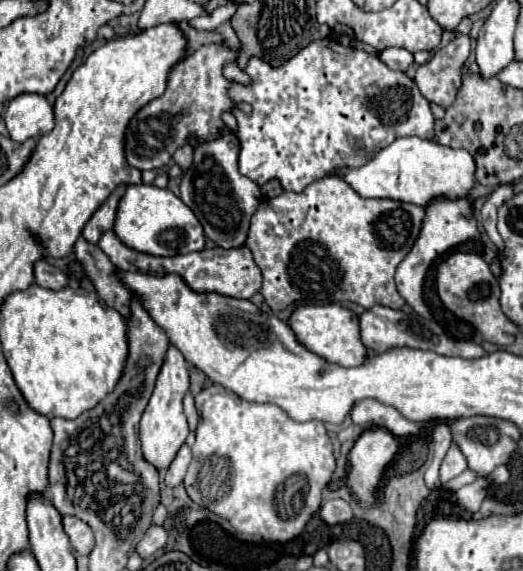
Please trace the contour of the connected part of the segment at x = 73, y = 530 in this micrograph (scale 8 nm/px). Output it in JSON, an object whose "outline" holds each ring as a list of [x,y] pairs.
{"outline":[[[63,517],[63,527],[65,527],[65,533],[69,535],[71,539],[71,545],[73,549],[79,553],[79,555],[89,555],[91,549],[93,549],[93,531],[87,523],[79,521],[77,517]]]}

